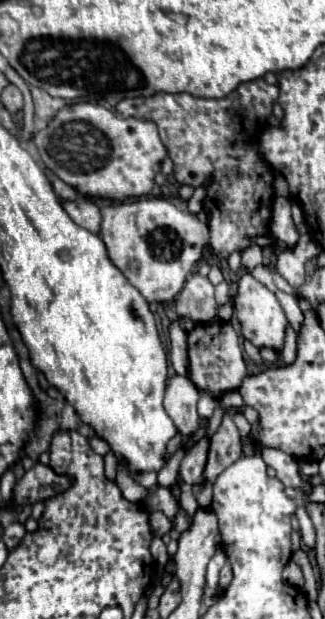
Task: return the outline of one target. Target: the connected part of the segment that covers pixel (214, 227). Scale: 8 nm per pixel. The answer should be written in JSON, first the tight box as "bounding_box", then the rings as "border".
{"bounding_box":[116,78,278,258],"border":[[[264,78],[242,84],[230,98],[196,98],[192,94],[156,92],[154,96],[126,98],[116,104],[124,118],[152,120],[174,162],[174,178],[178,184],[202,186],[210,182],[204,196],[208,212],[210,246],[218,258],[232,252],[244,252],[258,244],[268,248],[276,244],[270,234],[270,208],[274,202],[274,170],[258,150],[260,132],[272,114],[278,86],[270,86]]]}

